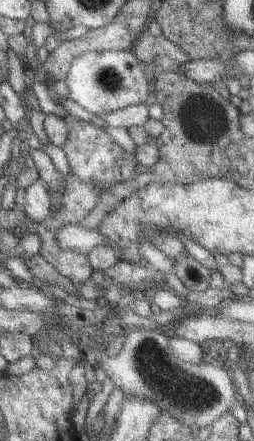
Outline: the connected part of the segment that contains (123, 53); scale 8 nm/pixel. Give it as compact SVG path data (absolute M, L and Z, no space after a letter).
M101 50L77 56L64 77L69 88L68 98L94 116L145 102L149 96L150 82L141 71L139 62L140 58L130 50Z

